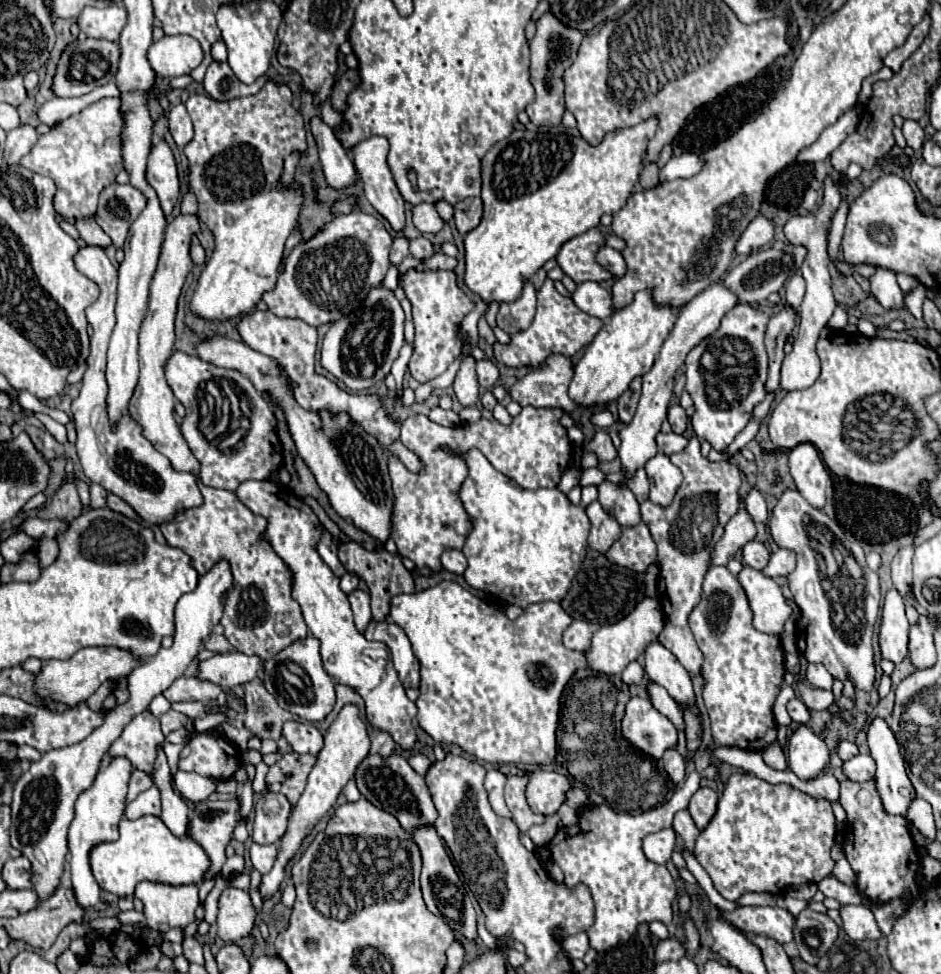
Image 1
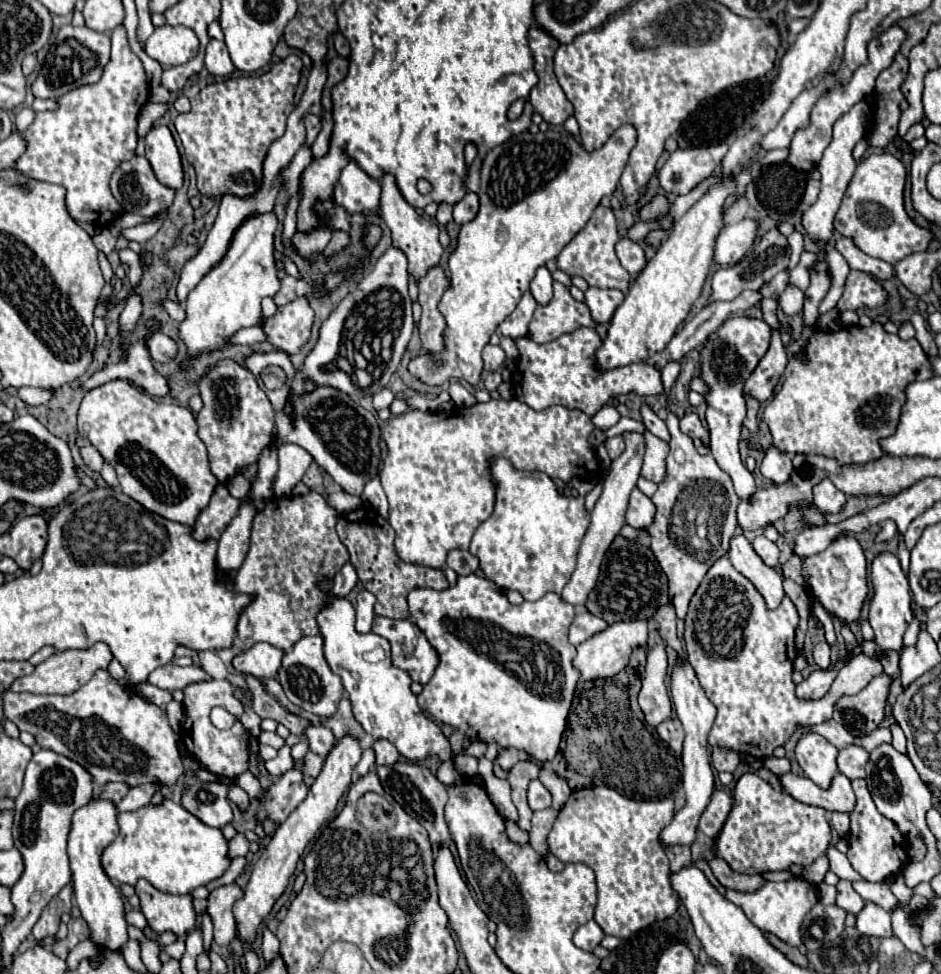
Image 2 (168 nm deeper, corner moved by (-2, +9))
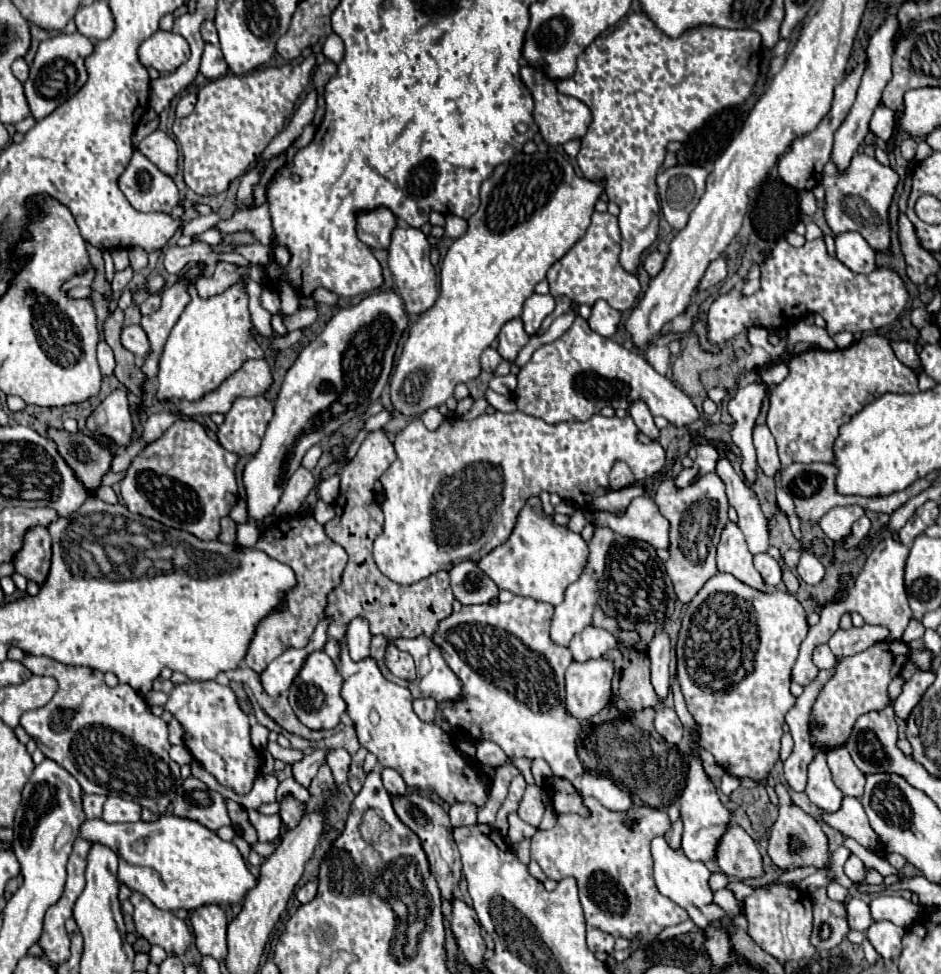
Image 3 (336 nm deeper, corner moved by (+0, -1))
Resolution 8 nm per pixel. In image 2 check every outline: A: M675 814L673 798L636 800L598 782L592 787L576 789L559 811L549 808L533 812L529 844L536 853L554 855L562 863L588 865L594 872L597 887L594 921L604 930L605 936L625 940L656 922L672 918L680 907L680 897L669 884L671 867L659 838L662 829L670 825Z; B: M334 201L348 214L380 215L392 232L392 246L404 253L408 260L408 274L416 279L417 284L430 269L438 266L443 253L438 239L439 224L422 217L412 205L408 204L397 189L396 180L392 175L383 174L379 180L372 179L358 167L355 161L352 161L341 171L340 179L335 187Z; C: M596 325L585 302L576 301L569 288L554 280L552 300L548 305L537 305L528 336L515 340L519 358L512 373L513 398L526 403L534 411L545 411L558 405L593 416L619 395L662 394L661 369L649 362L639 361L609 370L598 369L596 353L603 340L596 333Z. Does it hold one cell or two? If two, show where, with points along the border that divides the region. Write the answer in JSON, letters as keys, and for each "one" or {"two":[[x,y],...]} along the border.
{"A":{"two":[[559,811],[545,839],[546,848],[549,853]]},"B":{"two":[[379,180],[381,186],[379,214]]},"C":{"two":[[594,328],[592,326],[580,326],[547,342],[537,342],[527,336]]}}

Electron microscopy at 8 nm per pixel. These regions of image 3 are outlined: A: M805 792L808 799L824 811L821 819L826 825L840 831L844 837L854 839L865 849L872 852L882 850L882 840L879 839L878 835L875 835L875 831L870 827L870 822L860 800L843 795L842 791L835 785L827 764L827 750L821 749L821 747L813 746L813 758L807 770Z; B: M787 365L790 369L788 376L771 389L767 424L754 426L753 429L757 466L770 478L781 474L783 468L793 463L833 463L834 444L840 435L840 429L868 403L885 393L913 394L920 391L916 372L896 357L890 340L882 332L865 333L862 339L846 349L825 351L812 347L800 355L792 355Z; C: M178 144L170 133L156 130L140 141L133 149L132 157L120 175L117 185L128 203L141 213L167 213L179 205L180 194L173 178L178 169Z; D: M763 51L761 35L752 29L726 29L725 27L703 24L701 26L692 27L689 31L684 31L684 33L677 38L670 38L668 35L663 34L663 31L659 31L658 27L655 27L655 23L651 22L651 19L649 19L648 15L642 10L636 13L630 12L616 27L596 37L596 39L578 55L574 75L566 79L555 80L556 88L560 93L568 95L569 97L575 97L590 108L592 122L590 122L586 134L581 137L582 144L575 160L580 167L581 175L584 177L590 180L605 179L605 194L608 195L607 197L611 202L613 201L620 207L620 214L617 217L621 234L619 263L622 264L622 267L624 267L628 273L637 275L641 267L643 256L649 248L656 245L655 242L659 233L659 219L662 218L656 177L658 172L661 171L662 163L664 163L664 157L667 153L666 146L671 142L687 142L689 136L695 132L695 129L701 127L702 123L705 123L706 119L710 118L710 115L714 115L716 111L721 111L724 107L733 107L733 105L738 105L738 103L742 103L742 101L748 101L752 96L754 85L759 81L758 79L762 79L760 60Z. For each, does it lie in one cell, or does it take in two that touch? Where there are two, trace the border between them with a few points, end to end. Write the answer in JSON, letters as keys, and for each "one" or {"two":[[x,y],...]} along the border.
{"A":{"two":[[845,796],[841,799],[840,805],[835,811],[824,812]]},"B":{"two":[[767,424],[766,426],[774,439],[782,468]]},"C":{"two":[[137,149],[155,165],[172,178]]},"D":"one"}

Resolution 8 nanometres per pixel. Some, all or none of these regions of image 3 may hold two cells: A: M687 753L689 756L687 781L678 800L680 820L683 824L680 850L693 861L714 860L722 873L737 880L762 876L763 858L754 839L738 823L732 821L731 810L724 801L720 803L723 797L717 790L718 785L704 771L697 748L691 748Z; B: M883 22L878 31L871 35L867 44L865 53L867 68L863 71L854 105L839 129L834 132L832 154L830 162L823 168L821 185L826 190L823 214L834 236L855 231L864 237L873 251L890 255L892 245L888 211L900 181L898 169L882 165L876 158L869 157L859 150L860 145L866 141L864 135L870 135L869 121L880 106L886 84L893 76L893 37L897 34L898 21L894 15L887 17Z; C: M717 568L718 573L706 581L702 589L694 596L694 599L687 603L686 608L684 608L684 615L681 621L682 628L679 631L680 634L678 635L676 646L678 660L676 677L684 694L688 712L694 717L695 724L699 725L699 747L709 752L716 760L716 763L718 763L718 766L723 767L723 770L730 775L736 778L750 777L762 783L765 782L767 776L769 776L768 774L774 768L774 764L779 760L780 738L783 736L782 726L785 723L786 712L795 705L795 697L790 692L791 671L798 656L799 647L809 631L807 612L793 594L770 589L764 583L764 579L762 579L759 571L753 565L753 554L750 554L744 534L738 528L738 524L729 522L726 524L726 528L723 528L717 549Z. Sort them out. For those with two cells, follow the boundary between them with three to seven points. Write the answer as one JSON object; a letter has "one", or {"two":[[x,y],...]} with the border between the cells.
{"A":{"two":[[731,820],[717,840],[714,860]]},"B":{"two":[[859,151],[851,157],[849,164],[843,171],[839,172],[830,161]]},"C":{"two":[[718,572],[729,572],[739,580],[763,592],[766,592],[769,588]]}}

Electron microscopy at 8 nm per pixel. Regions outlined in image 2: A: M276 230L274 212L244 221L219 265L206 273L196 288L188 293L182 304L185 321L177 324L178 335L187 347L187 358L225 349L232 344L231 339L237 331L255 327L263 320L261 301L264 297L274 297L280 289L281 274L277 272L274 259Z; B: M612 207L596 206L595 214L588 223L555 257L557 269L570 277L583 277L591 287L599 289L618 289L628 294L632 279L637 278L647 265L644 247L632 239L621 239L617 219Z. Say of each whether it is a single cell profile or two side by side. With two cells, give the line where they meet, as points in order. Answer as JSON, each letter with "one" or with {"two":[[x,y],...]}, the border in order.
{"A":"one","B":{"two":[[620,238],[614,245],[615,253],[621,265],[632,278]]}}

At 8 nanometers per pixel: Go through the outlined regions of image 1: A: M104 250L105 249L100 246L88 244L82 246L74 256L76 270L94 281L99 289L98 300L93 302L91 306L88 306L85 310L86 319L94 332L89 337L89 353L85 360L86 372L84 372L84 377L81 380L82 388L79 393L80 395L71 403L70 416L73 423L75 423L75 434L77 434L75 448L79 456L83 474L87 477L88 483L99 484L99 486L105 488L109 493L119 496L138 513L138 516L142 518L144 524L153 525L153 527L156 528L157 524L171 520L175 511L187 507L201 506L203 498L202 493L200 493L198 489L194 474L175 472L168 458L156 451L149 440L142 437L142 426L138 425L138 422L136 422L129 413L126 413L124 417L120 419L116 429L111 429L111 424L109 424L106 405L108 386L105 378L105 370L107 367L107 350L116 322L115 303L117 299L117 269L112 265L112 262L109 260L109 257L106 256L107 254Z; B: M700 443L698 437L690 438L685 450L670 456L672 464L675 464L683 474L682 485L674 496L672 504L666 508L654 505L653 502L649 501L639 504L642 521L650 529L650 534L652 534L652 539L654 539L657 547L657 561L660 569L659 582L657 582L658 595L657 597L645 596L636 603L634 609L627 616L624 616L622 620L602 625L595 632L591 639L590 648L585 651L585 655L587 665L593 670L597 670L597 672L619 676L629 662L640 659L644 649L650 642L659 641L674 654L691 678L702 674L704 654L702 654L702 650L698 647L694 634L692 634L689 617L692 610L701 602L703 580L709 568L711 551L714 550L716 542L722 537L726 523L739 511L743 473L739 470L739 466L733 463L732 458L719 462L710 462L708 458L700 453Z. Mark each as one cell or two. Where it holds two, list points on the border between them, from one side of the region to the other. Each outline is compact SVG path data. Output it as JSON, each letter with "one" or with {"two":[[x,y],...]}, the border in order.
{"A":"one","B":{"two":[[657,596],[663,617],[663,625],[657,635],[657,640]]}}

